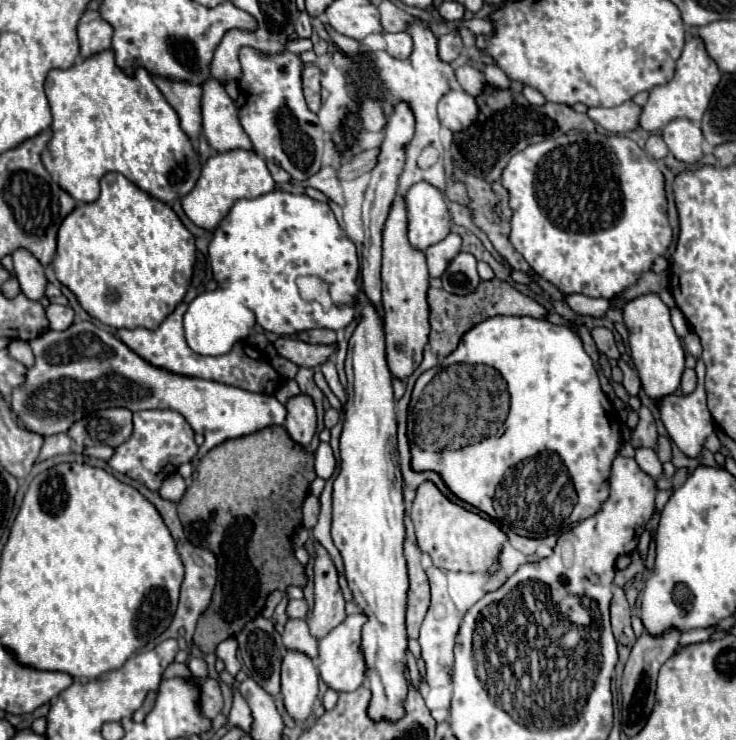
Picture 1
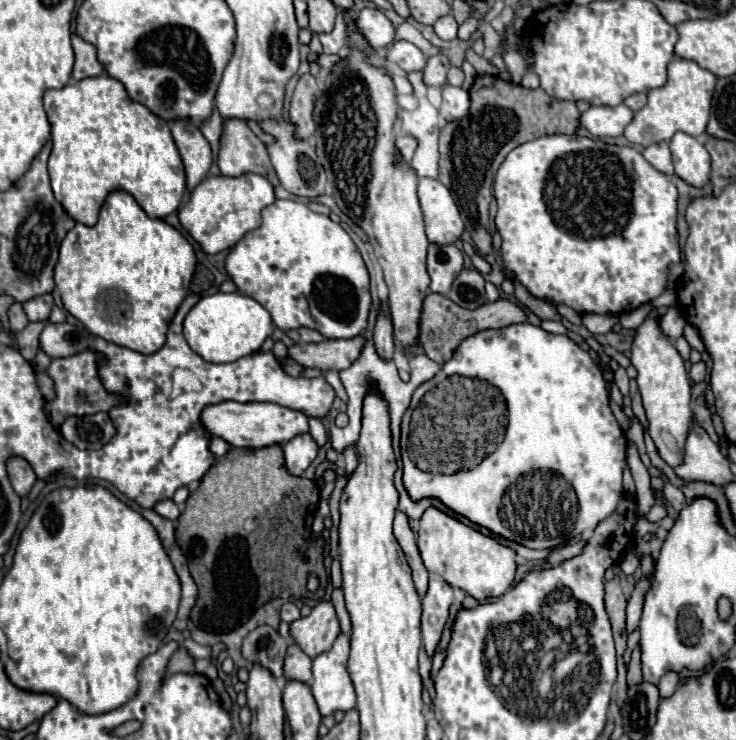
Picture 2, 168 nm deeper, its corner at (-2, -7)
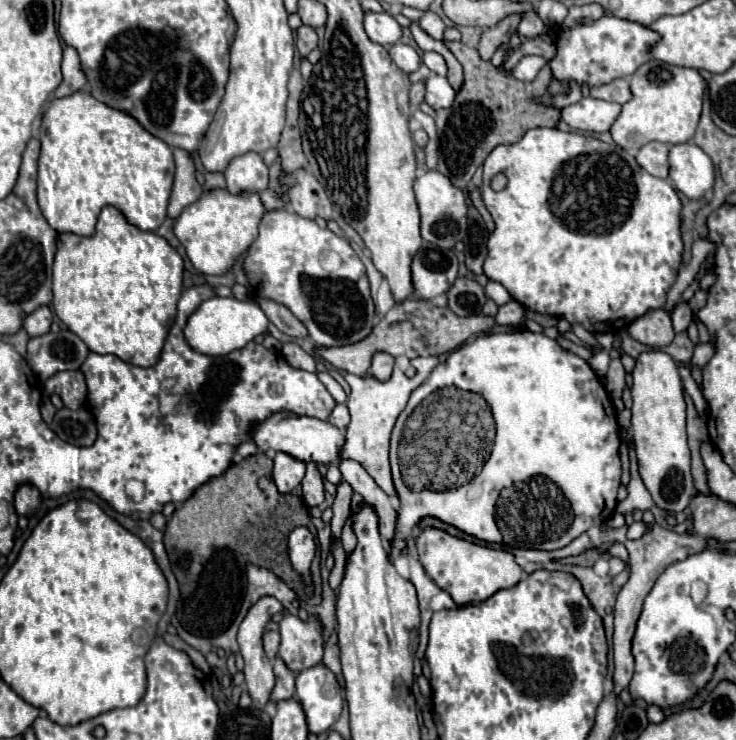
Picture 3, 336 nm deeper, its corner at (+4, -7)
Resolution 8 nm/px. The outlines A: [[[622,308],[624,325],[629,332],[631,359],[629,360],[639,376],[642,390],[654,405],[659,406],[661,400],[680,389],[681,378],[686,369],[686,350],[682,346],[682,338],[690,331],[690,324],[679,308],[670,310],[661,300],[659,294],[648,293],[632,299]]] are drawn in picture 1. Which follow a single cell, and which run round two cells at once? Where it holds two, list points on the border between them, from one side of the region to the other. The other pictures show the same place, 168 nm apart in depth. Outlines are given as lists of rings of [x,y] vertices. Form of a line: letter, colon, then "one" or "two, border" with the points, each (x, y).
A: two, border (670, 310), (672, 327), (681, 338)

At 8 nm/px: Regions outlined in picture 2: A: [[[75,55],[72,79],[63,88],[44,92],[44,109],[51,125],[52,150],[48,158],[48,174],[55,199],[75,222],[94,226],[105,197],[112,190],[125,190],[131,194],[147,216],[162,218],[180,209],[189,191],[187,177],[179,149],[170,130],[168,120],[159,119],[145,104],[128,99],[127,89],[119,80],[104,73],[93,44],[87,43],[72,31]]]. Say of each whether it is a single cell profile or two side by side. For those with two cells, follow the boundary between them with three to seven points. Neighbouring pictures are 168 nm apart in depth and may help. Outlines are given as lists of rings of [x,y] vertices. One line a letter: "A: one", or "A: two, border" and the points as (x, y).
A: two, border (104, 73), (88, 76), (73, 80)

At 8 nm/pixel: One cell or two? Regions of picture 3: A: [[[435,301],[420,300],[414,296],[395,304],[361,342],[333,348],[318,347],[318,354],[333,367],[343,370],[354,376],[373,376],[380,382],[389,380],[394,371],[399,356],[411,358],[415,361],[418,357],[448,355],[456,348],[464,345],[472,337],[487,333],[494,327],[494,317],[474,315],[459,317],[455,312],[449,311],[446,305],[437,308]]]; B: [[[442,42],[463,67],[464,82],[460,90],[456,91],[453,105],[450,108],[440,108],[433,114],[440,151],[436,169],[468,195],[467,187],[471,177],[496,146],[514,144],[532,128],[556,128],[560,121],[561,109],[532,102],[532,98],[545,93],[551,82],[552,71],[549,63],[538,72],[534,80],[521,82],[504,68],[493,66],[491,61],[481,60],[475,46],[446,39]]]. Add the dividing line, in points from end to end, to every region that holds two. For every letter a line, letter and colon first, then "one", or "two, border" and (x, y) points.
A: two, border (395, 361), (390, 354), (379, 351), (371, 358), (369, 373)
B: one

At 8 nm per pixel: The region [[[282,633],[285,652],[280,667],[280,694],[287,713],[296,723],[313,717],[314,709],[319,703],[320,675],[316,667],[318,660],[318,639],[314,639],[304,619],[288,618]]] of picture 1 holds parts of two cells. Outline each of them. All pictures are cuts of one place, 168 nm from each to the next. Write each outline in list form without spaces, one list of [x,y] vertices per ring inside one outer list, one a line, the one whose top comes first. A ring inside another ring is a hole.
[[[288,618],[282,633],[282,642],[285,651],[299,652],[309,657],[310,660],[318,660],[318,639],[314,639],[309,631],[309,626],[304,619]]]
[[[284,652],[280,667],[280,694],[287,713],[296,723],[313,717],[319,703],[320,675],[316,661],[299,652]]]

